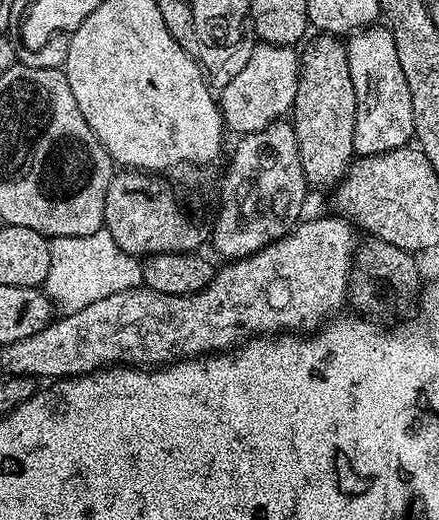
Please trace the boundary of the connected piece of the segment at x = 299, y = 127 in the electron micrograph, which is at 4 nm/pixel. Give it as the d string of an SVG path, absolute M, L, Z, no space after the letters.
M327 34L313 35L303 48L299 53L298 94L294 94L290 123L298 138L298 154L309 185L313 189L332 190L347 176L348 165L354 159L356 95L350 78L348 49L341 37Z

